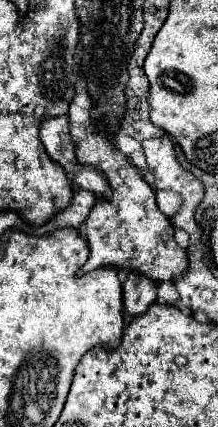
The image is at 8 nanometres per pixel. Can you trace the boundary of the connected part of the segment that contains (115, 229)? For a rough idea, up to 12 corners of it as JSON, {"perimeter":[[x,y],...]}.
{"perimeter":[[79,78],[69,106],[77,158],[99,168],[111,200],[87,222],[97,268],[167,282],[187,272],[155,190],[91,124]]}

